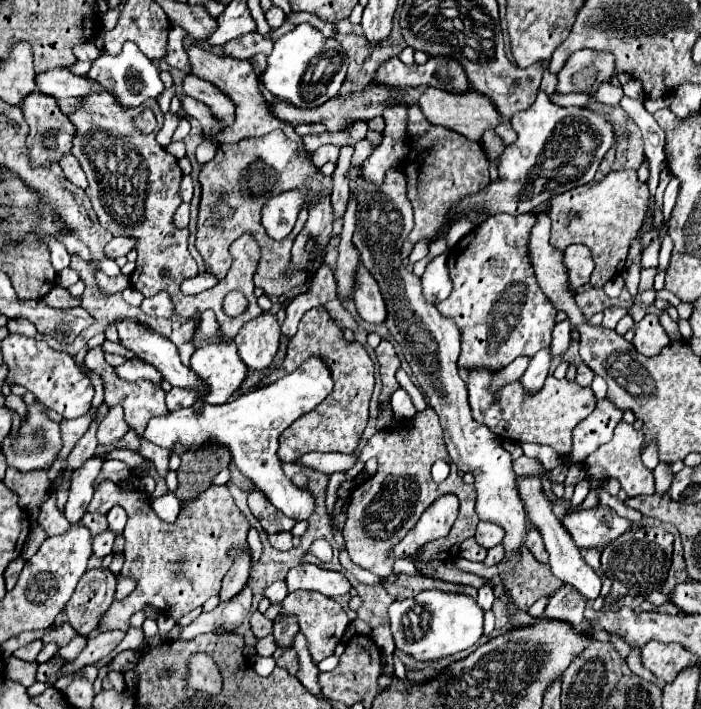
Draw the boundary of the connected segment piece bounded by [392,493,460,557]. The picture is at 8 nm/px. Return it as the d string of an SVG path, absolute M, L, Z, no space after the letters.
M446 493L442 497L438 497L434 501L434 505L430 505L420 521L416 523L416 527L408 533L408 537L404 537L404 541L400 541L394 547L394 557L406 557L406 555L414 555L424 543L446 537L446 533L452 529L456 517L458 517L458 497L454 497L452 493Z

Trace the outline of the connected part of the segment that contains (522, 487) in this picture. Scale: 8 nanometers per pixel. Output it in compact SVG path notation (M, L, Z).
M538 475L534 477L516 477L516 489L518 489L518 495L524 503L524 509L526 509L526 515L530 519L530 523L536 525L536 529L542 533L544 537L544 545L546 545L546 551L550 555L550 567L552 567L552 573L564 581L564 583L570 583L572 587L576 587L586 599L594 601L598 595L600 595L600 577L598 573L580 557L580 549L574 545L574 539L570 537L570 533L564 529L564 525L560 523L560 519L552 513L552 503L550 499L544 495L544 487L542 487L542 479Z

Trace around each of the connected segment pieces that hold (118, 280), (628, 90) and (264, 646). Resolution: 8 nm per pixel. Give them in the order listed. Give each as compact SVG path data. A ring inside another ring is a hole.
M98 271L98 287L104 291L104 293L116 293L116 291L122 291L126 289L130 283L128 283L128 277L108 277L104 275L102 271Z
M631 78L624 86L622 86L623 92L626 96L644 102L644 91L642 84L637 79Z
M268 635L266 639L260 639L258 643L256 643L256 653L258 655L262 655L262 657L270 657L274 651L276 651L276 639L272 637L272 635Z

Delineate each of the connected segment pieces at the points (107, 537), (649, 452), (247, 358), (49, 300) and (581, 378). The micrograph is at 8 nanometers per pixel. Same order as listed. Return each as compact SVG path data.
M106 529L104 533L96 535L96 537L94 537L94 545L92 545L94 553L96 553L98 557L106 557L106 555L112 551L112 545L114 545L114 539L116 539L116 537L118 537L118 533L114 533L112 529Z
M652 439L644 449L642 449L642 463L648 467L648 469L654 469L658 465L658 443L656 439Z
M266 311L254 321L248 321L234 341L238 345L242 361L250 369L266 369L278 351L278 339L280 325L276 321L276 315Z
M56 285L56 287L44 297L44 301L46 301L46 305L50 305L50 307L62 307L62 309L66 309L66 307L78 307L78 305L82 303L82 297L72 297L72 295L68 293L68 289Z
M580 363L580 365L578 365L578 375L576 375L578 385L588 387L588 385L592 385L592 379L594 379L594 371L592 371L588 365Z

